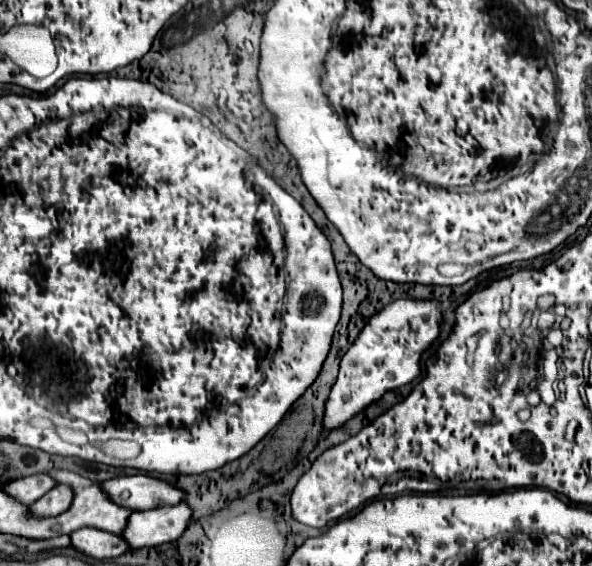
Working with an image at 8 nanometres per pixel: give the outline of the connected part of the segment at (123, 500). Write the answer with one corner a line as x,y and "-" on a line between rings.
143,473
131,477
115,477
103,481
99,487
105,491
105,495
109,495
113,503
131,511
177,505
183,499
183,491

